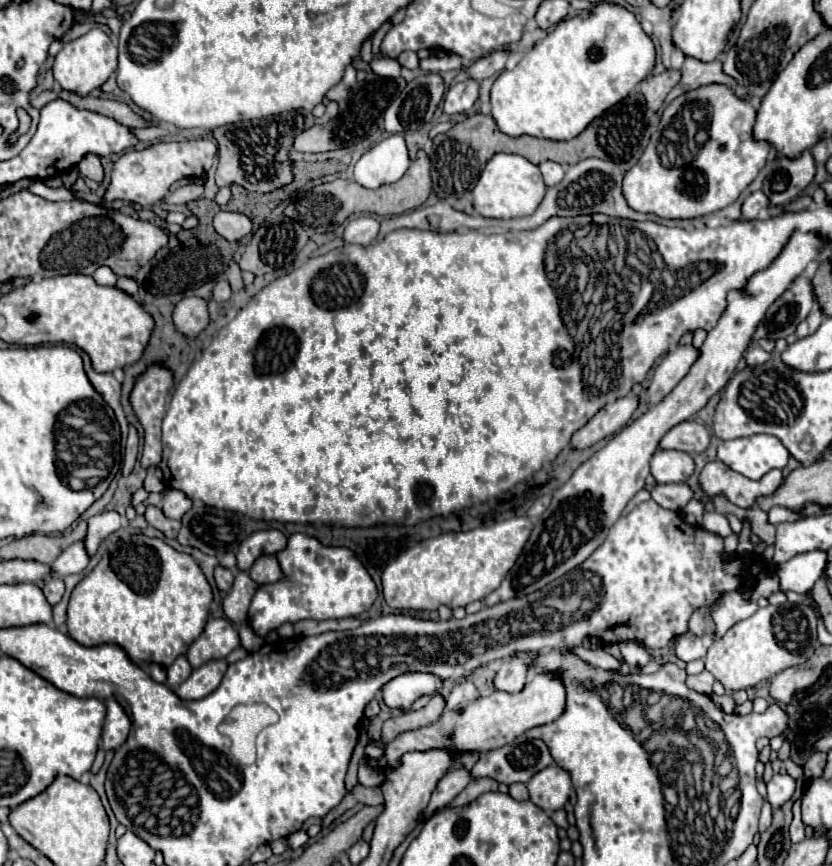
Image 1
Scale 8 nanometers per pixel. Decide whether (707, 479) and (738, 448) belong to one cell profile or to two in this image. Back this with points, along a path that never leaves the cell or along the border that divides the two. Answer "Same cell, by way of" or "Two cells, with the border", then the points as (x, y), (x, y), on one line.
Two cells, with the border (717, 460), (725, 463), (739, 474), (753, 480), (761, 479), (768, 471), (773, 469), (778, 468), (782, 470)

